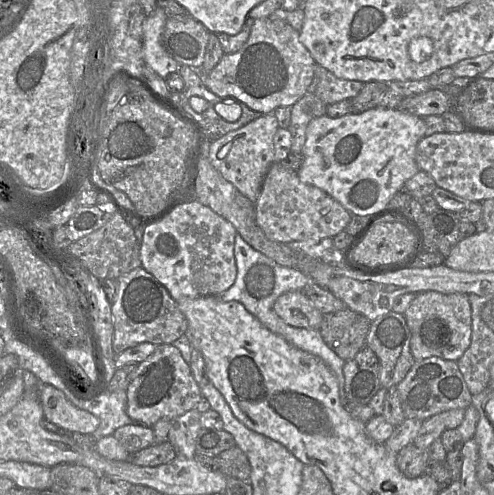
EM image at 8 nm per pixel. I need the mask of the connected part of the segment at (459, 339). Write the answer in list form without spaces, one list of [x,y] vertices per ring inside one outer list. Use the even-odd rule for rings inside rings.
[[[425,291],[415,295],[404,312],[407,326],[411,333],[410,350],[415,361],[429,357],[439,357],[444,360],[457,361],[471,343],[472,317],[469,294],[443,294],[436,291]],[[426,321],[440,321],[446,330],[444,342],[439,347],[430,347],[423,342],[421,328]]]

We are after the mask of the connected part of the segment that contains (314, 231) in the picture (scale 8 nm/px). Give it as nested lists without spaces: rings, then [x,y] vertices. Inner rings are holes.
[[[274,162],[269,167],[254,206],[256,223],[264,234],[270,240],[283,244],[333,238],[345,229],[352,215],[325,191],[303,183],[297,171],[287,169],[280,162]]]

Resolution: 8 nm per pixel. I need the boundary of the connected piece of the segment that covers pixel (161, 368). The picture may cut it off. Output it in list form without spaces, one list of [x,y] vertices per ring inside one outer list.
[[[173,344],[157,345],[156,350],[146,360],[138,364],[136,376],[126,390],[126,412],[134,421],[152,427],[158,420],[168,421],[196,408],[203,398],[201,389],[195,381],[190,365],[183,359]]]

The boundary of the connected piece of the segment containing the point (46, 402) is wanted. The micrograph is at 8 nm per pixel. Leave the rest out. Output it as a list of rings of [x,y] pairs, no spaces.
[[[40,384],[40,402],[44,418],[68,433],[92,435],[99,426],[99,418],[72,404],[65,394],[49,384]]]

